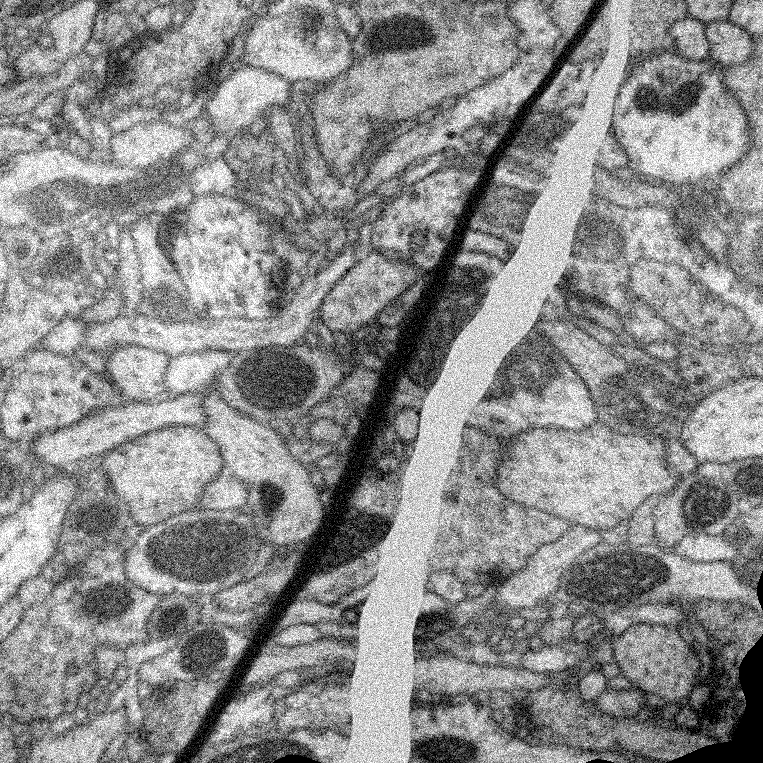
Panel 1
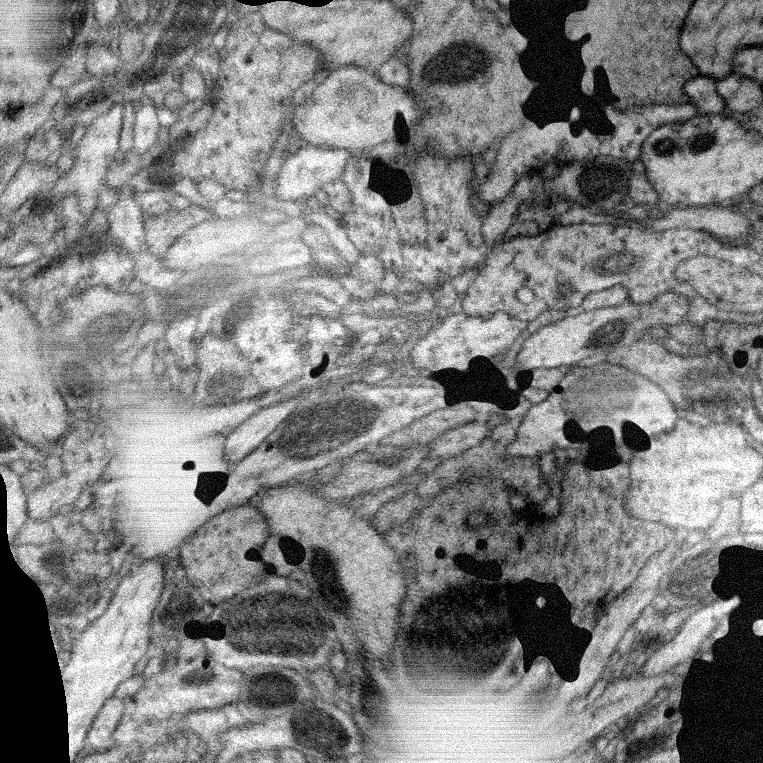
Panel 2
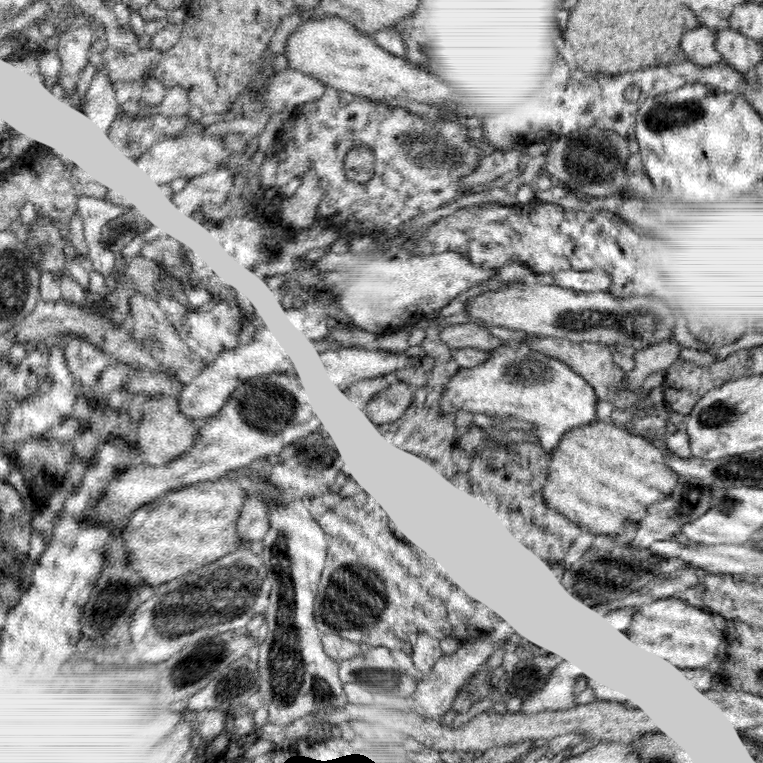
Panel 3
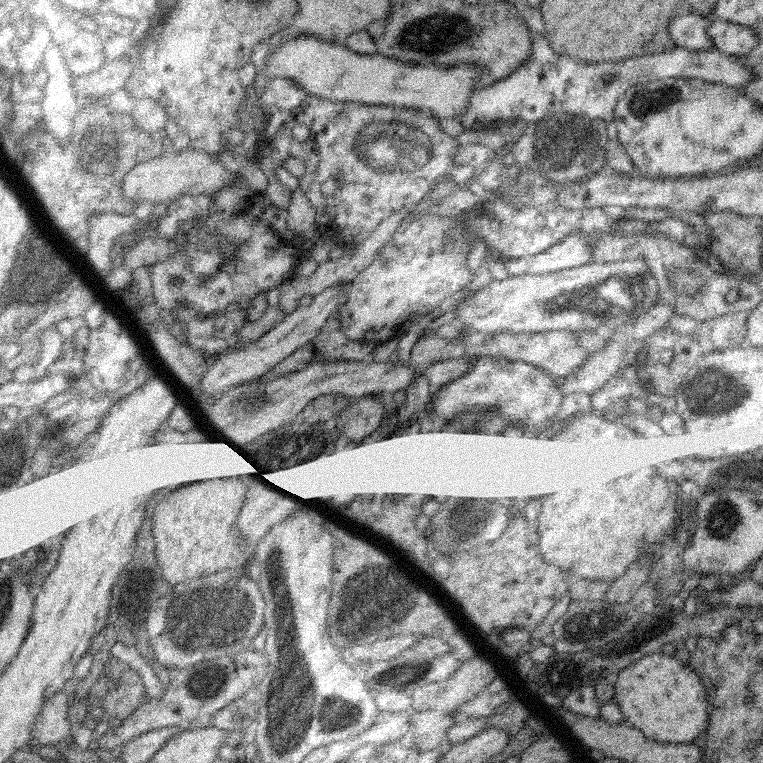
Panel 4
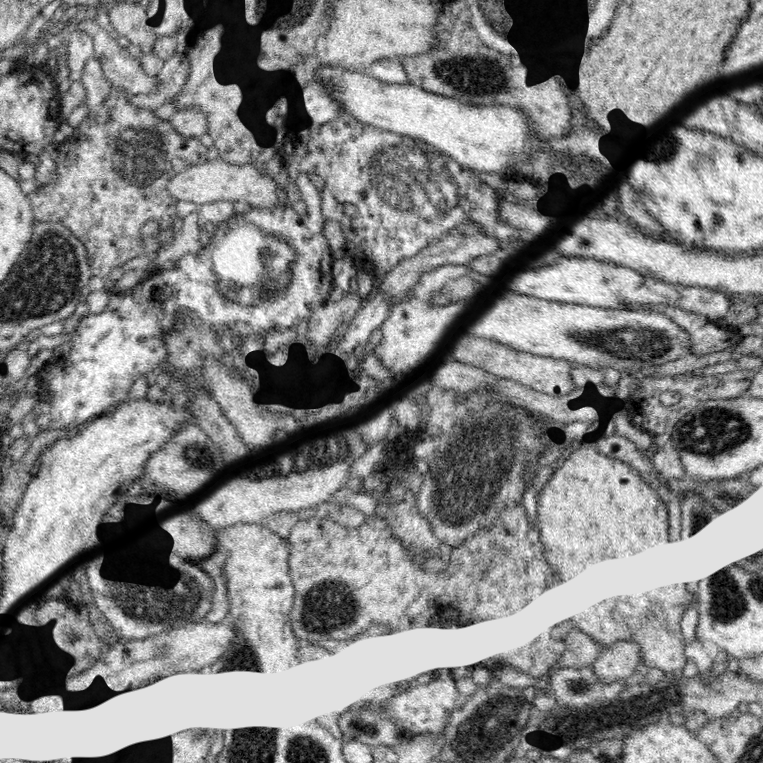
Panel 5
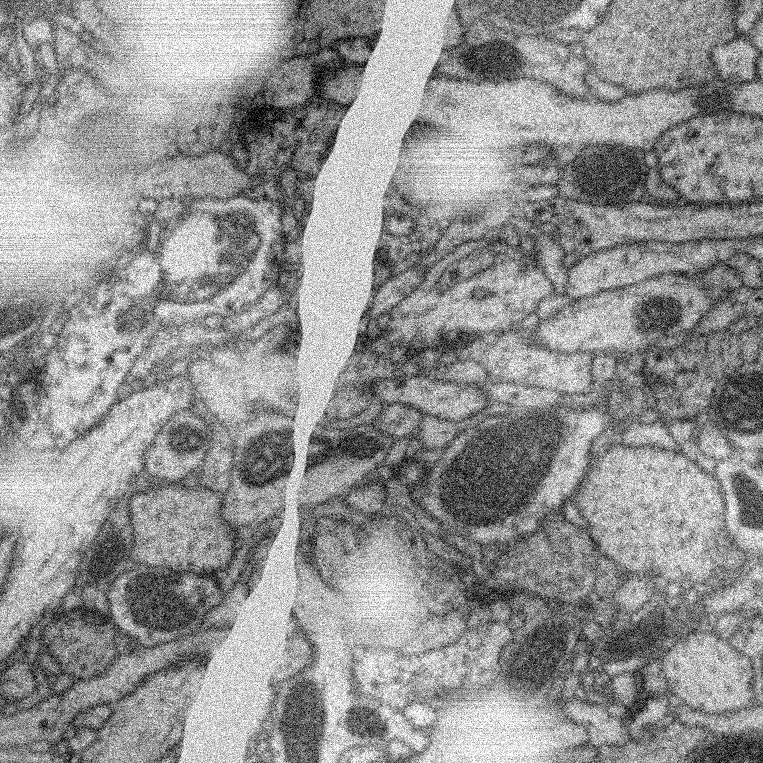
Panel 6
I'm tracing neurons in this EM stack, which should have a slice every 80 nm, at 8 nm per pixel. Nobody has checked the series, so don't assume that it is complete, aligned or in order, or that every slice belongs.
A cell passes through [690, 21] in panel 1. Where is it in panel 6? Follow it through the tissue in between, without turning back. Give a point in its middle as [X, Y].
[736, 61]

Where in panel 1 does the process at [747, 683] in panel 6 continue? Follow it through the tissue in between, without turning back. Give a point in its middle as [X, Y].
[652, 657]

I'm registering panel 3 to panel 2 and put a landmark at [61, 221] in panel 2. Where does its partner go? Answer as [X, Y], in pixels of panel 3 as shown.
[7, 146]

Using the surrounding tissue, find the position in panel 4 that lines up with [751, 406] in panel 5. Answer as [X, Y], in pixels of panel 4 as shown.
[751, 357]

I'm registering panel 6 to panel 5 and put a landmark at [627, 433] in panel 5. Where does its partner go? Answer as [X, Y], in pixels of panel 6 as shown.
[660, 418]

